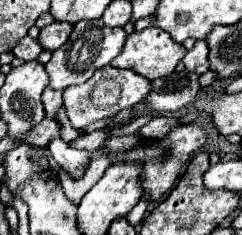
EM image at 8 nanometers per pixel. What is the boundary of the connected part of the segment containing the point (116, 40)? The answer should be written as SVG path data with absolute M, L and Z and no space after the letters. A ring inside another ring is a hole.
M81 20L73 26L73 32L69 36L69 42L65 42L61 48L57 48L51 56L51 60L45 64L49 74L49 86L53 90L65 90L73 84L87 82L95 70L101 66L107 66L123 48L125 44L125 30L123 28L109 28L101 20Z

